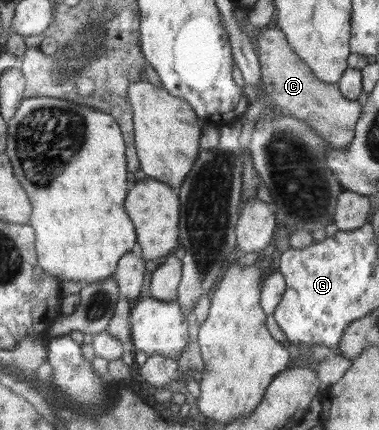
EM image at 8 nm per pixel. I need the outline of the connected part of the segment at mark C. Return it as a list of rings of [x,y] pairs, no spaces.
[[[269,25],[259,29],[257,38],[255,38],[255,46],[259,54],[257,54],[258,65],[260,68],[260,83],[264,94],[279,109],[283,110],[289,116],[295,118],[298,122],[303,122],[315,134],[318,134],[323,140],[327,141],[330,150],[344,149],[354,135],[354,126],[358,119],[361,105],[356,100],[347,100],[342,98],[336,83],[327,84],[321,82],[313,76],[310,68],[291,50],[284,34],[275,25]]]

